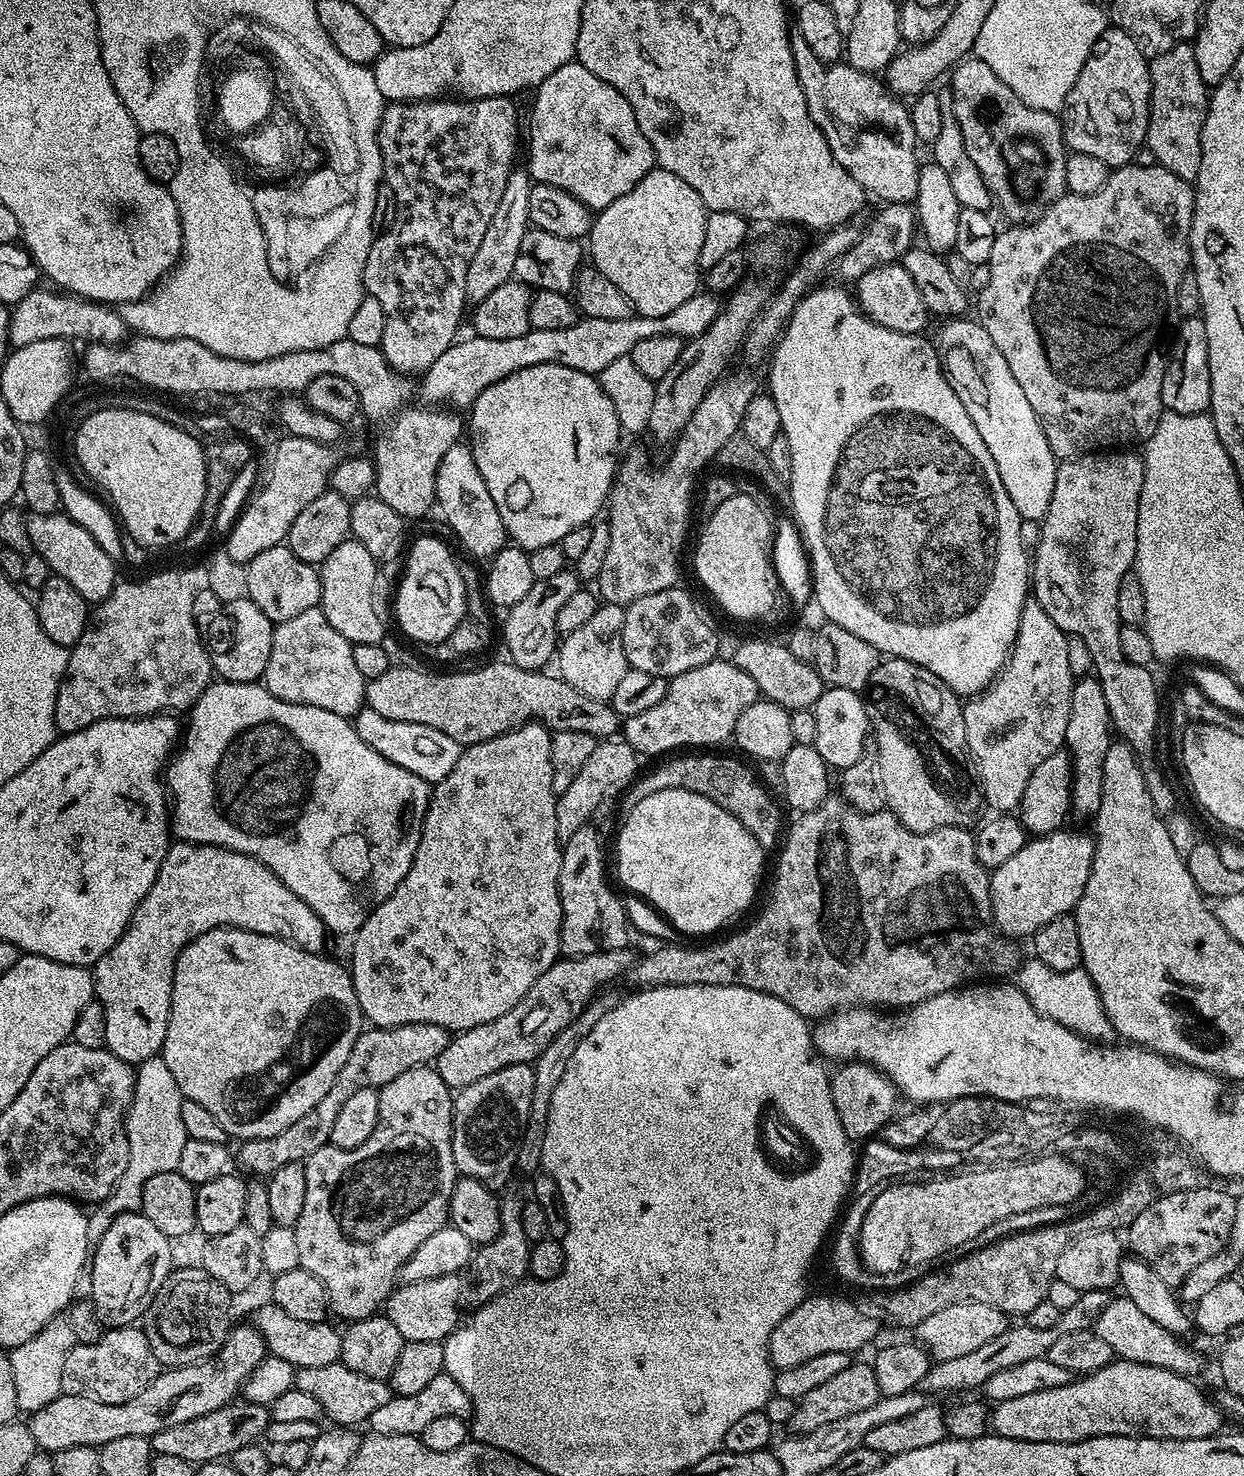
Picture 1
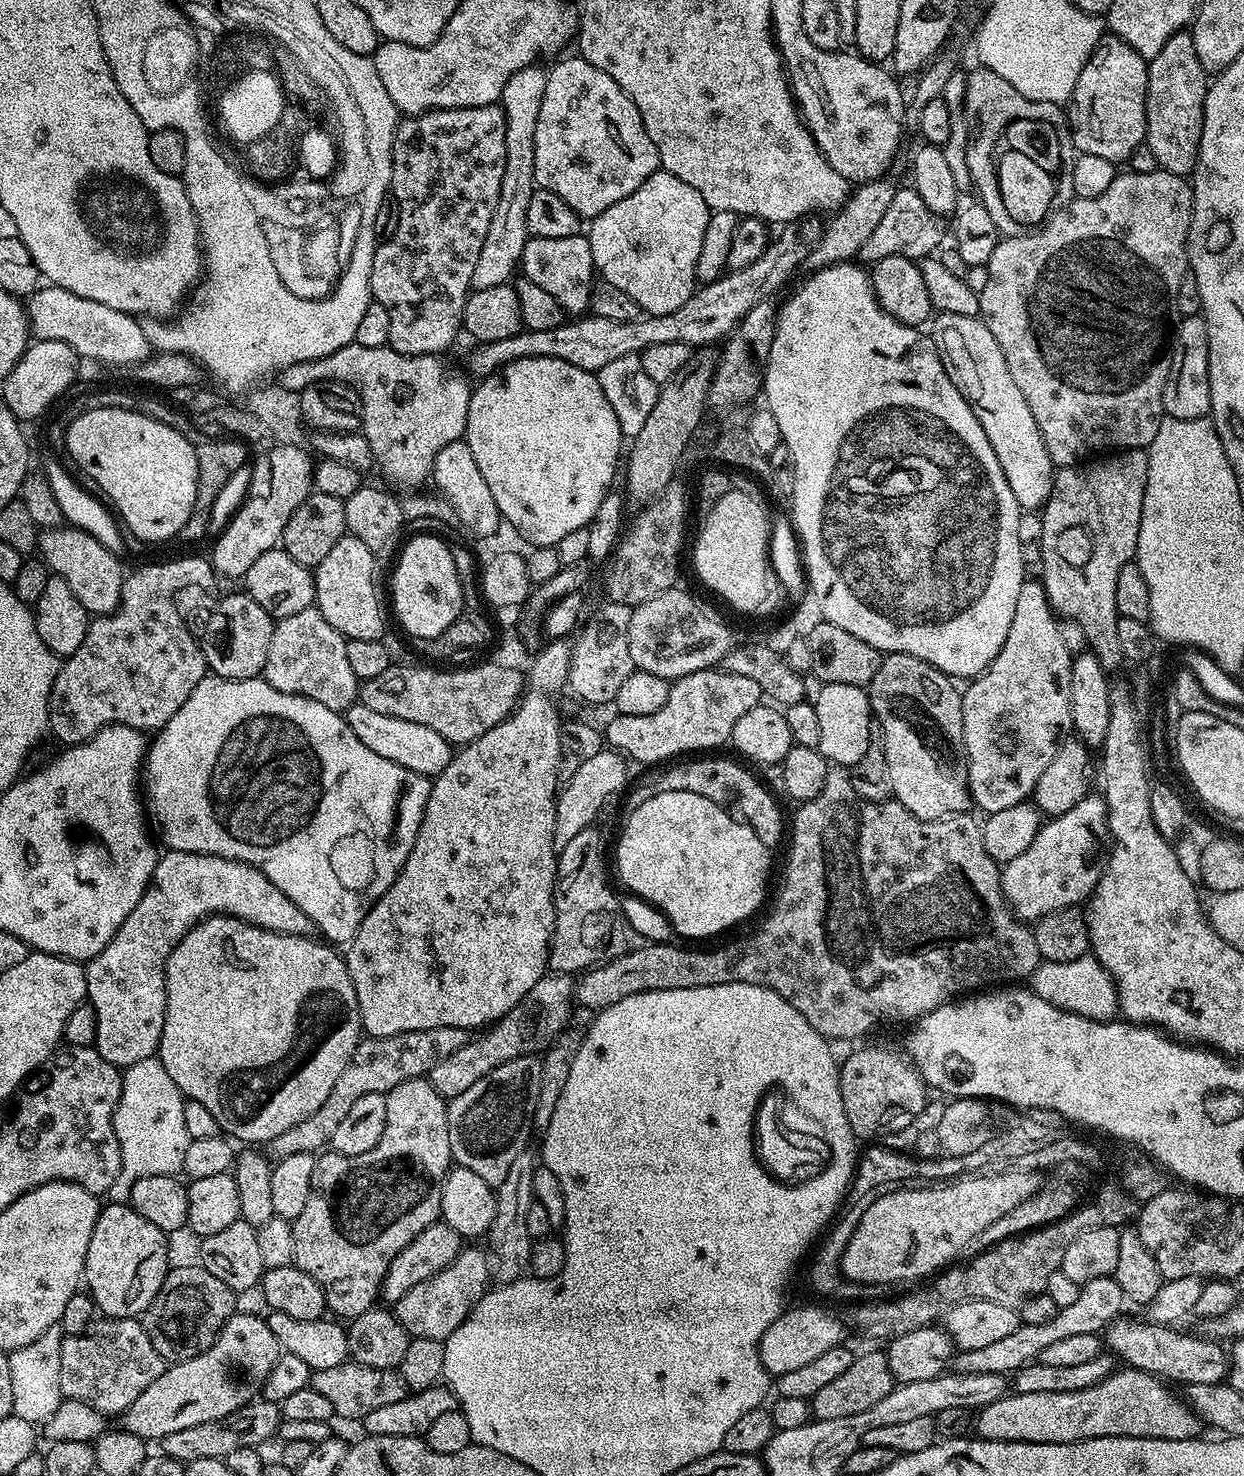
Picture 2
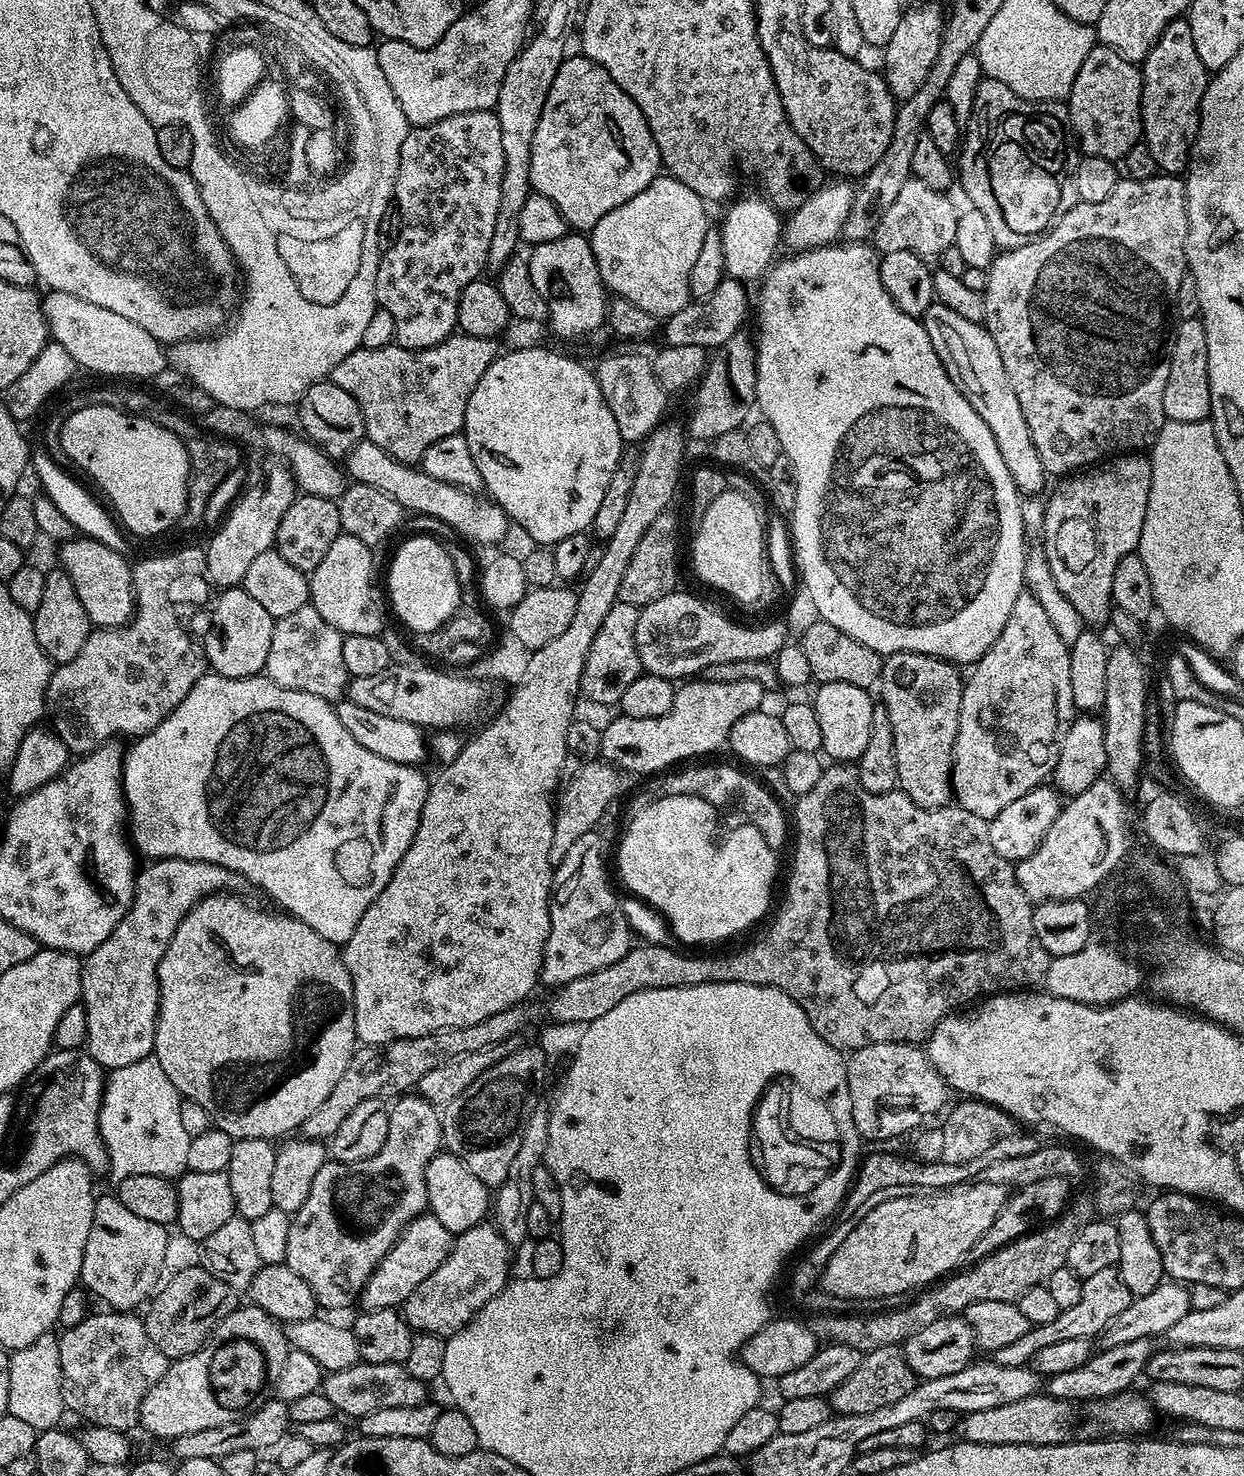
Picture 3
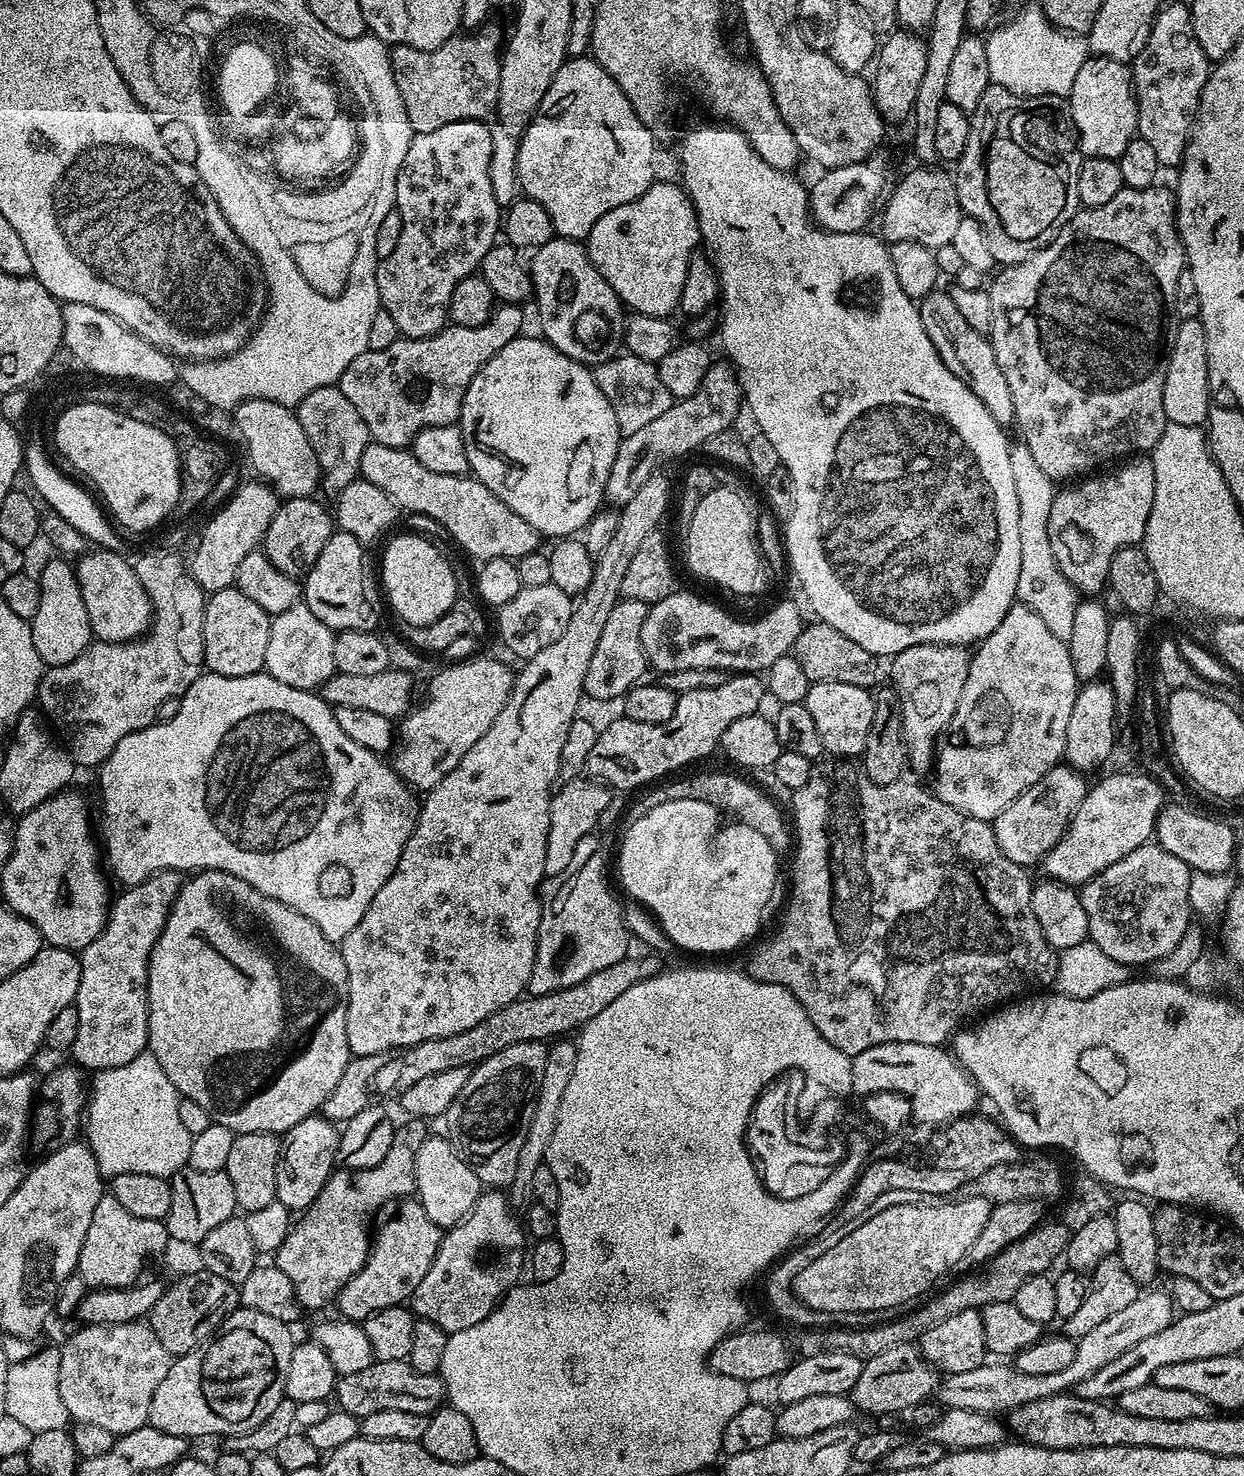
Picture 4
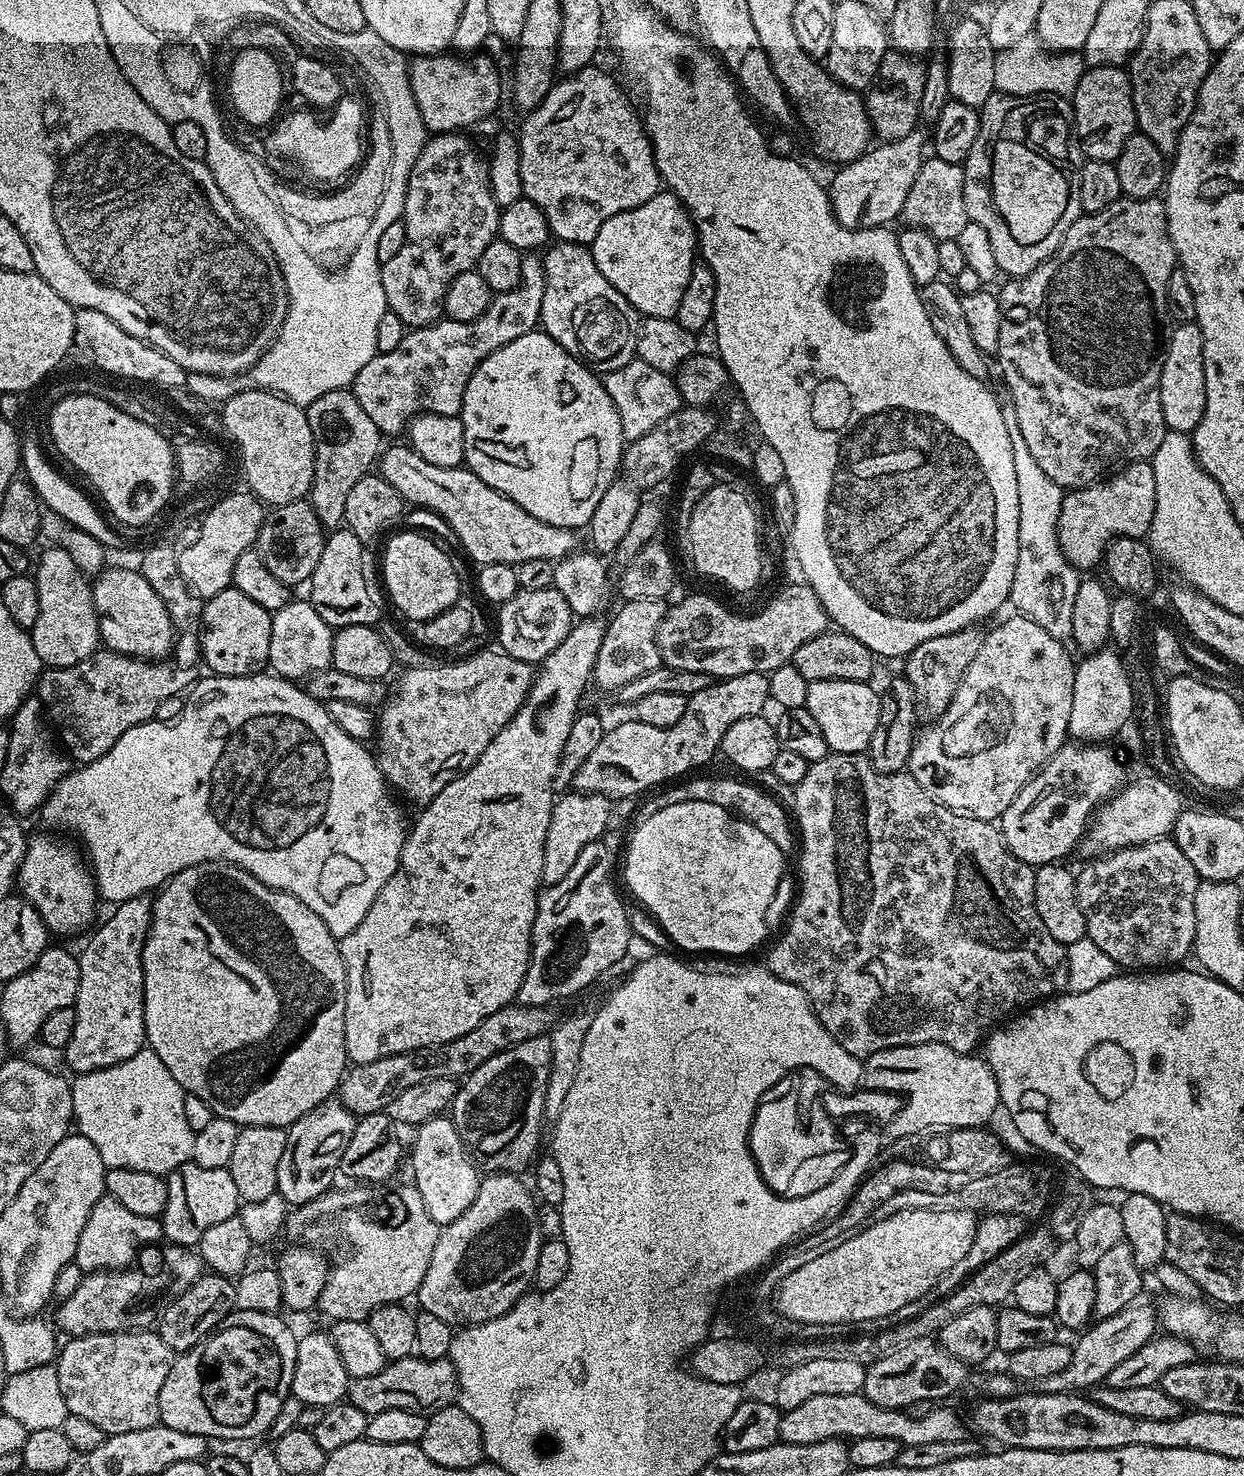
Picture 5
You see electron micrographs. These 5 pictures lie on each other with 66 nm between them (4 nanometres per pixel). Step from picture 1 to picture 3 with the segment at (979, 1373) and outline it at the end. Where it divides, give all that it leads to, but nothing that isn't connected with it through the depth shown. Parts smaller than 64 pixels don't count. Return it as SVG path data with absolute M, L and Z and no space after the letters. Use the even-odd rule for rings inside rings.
M1107 1268L1101 1270L1099 1274L1090 1274L1083 1277L1084 1285L1082 1286L1082 1298L1078 1298L1078 1303L1069 1308L1060 1309L1058 1318L1054 1322L1037 1324L1022 1338L1015 1342L1010 1342L1007 1346L1002 1346L1002 1350L994 1353L994 1360L1002 1366L1028 1366L1031 1365L1034 1354L1046 1346L1055 1346L1058 1342L1067 1342L1069 1338L1086 1338L1092 1340L1099 1337L1104 1329L1130 1306L1134 1299L1132 1292L1126 1288L1126 1282L1122 1282L1119 1271L1116 1268Z

